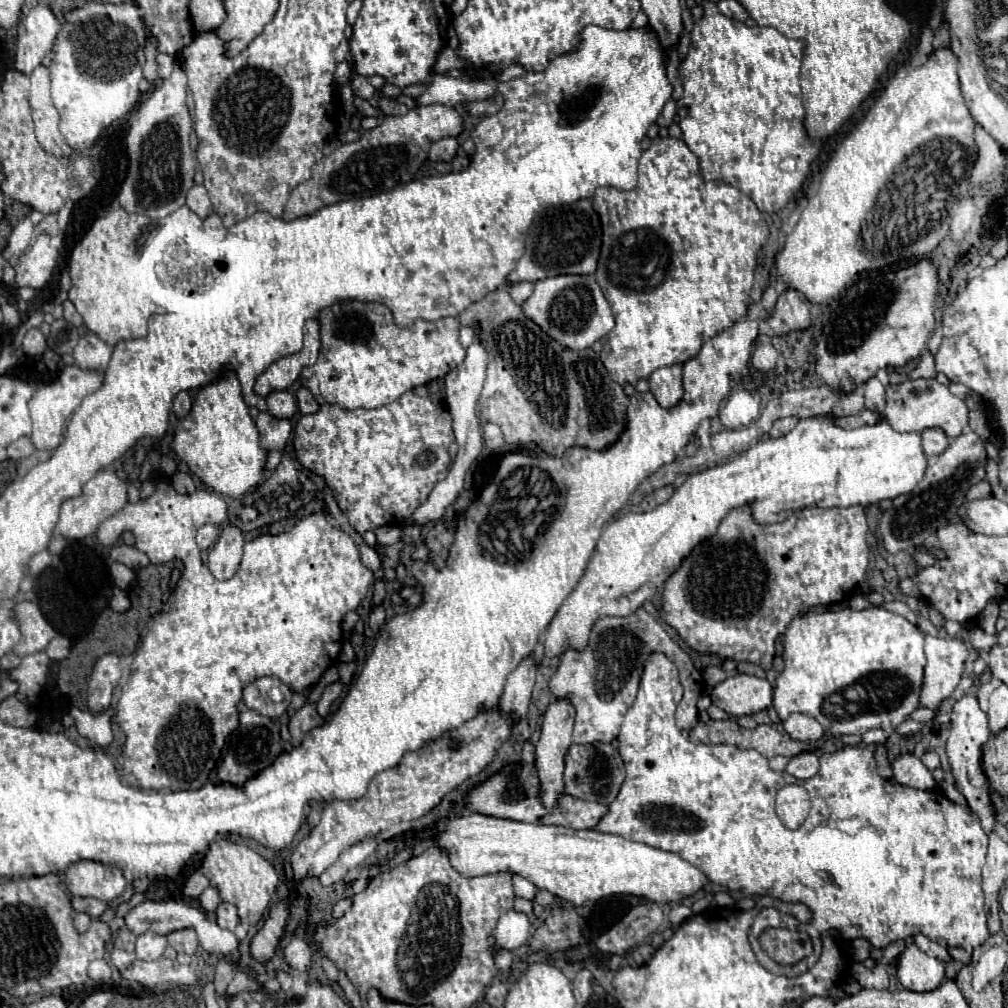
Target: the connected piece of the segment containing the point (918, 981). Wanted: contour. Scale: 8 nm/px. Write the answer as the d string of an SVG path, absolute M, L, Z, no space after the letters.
M916 944L906 946L898 956L896 968L900 984L914 992L930 992L944 980L944 962L924 954Z

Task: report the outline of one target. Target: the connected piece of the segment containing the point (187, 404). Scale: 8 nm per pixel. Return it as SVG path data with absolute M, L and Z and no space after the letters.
M178 392L174 398L174 414L176 418L186 418L186 414L192 410L192 398L188 392Z

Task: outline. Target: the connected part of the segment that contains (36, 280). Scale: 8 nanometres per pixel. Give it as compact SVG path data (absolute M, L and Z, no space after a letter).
M40 234L36 242L20 256L16 264L16 286L42 288L52 278L54 266L58 262L58 250L50 246L50 236Z

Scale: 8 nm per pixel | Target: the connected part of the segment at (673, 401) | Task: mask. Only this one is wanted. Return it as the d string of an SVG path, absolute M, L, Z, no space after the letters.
M680 364L654 370L652 376L648 378L648 382L650 382L650 392L656 396L658 404L664 408L676 406L684 394Z

